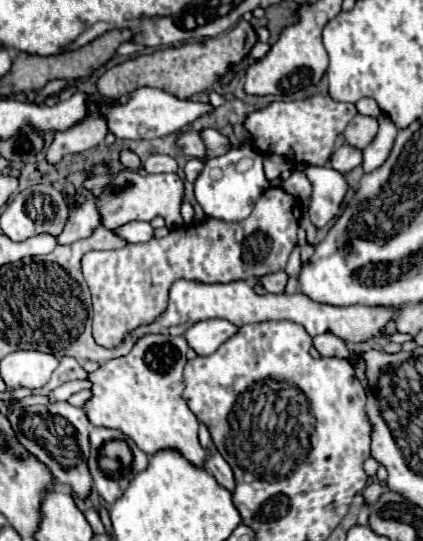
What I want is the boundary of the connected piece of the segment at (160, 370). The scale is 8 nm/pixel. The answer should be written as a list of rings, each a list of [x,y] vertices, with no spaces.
[[[144,334],[134,344],[130,354],[126,354],[122,358],[112,358],[112,360],[104,362],[98,370],[88,374],[88,382],[92,384],[90,386],[92,396],[84,404],[88,420],[94,426],[122,430],[146,454],[154,454],[164,448],[178,448],[194,466],[204,466],[206,450],[198,442],[198,418],[192,414],[188,404],[182,400],[182,392],[184,392],[182,370],[186,364],[186,352],[188,352],[188,342],[184,336]]]

